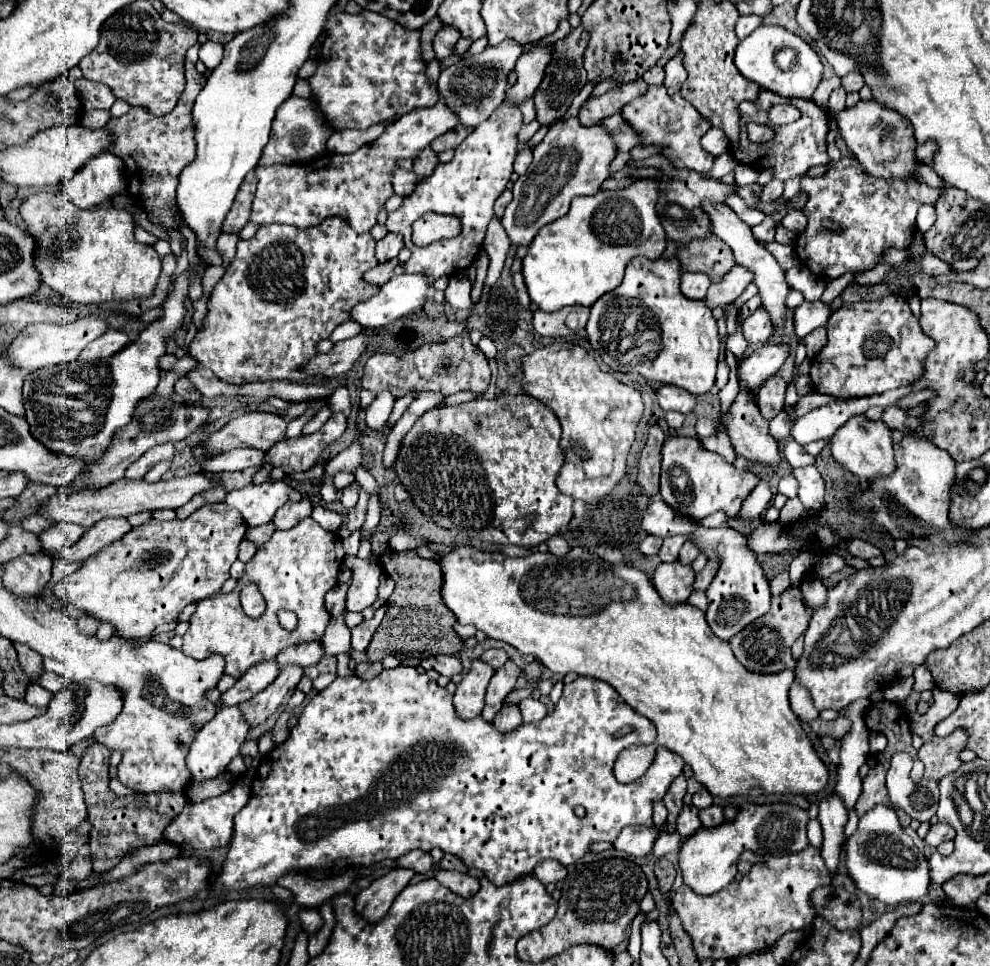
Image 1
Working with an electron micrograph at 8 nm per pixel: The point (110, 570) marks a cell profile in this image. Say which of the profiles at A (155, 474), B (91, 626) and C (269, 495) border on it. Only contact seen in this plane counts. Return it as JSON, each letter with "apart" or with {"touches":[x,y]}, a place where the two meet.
{"A":"apart","B":{"touches":[89,615]},"C":{"touches":[238,512]}}

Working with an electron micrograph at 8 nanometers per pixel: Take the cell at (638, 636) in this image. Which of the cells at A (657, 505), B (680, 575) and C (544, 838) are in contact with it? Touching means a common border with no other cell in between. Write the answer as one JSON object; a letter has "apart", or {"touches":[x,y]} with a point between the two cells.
{"A":{"touches":[711,629]},"B":{"touches":[661,596]},"C":{"touches":[625,702]}}

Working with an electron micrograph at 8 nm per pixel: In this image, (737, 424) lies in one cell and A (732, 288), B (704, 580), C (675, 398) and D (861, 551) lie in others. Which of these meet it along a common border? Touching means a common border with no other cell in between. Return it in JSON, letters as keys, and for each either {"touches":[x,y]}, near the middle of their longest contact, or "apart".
{"A":"apart","B":"apart","C":"apart","D":"apart"}

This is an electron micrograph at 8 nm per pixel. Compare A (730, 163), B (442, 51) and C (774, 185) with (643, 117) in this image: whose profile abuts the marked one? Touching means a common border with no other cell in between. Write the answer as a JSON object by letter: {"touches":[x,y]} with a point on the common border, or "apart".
{"A":{"touches":[711,167]},"B":"apart","C":"apart"}

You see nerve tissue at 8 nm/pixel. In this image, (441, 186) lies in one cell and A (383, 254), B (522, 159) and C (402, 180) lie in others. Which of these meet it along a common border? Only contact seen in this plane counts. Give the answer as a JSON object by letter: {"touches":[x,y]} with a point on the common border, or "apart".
{"A":{"touches":[400,234]},"B":{"touches":[513,160]},"C":{"touches":[412,191]}}

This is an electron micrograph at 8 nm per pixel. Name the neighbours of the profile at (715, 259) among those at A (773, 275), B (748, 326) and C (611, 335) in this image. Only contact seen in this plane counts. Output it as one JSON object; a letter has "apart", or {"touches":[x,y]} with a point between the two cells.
{"A":{"touches":[727,245]},"B":"apart","C":{"touches":[679,262]}}

